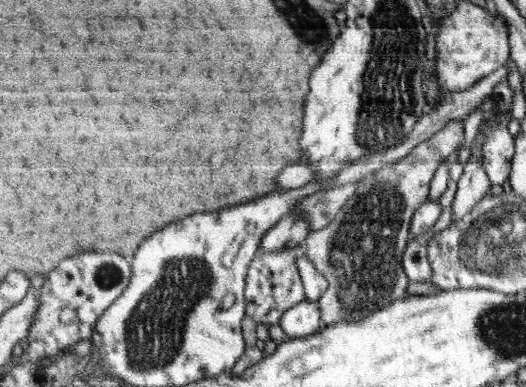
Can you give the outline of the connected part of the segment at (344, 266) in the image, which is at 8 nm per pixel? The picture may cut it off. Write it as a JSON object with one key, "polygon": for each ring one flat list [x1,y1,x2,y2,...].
{"polygon":[[463,119,450,121,441,131,438,131,428,141,421,143,416,149,401,161,386,165,378,172,367,176,359,183,354,196,347,206,335,217,328,227,311,232,305,239,306,255,316,268,324,273,329,281,329,288,320,299,323,326,339,322,361,321,373,312,379,311,397,299,405,298,409,277,403,265,405,250,408,248,412,235,411,225,417,210,429,199,433,179,463,141]]}

